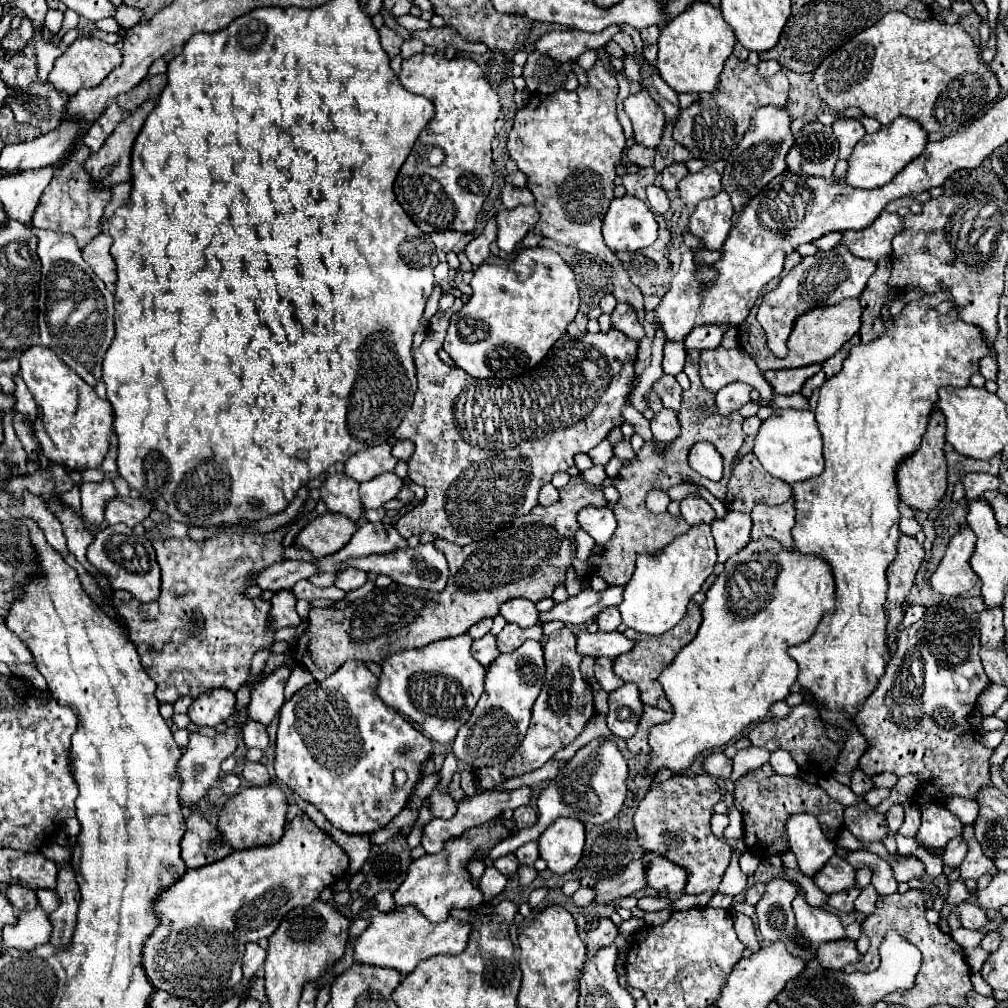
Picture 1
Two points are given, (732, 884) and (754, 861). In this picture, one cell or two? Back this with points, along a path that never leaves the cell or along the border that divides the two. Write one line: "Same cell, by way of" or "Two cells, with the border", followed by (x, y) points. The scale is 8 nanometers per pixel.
Two cells, with the border (742, 854), (739, 860), (739, 866), (748, 877)

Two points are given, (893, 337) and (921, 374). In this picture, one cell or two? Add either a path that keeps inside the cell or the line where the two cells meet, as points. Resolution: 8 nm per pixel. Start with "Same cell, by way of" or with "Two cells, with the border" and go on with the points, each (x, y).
Same cell, by way of (907, 353)

